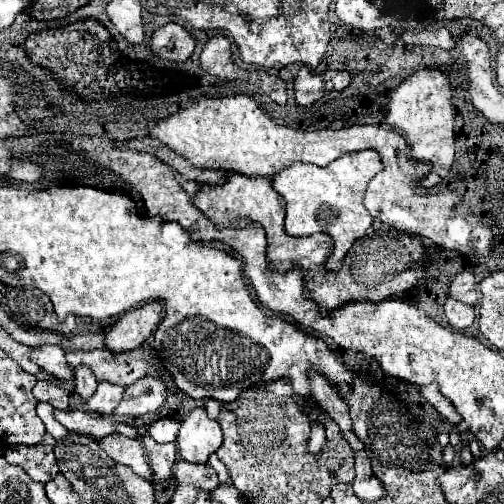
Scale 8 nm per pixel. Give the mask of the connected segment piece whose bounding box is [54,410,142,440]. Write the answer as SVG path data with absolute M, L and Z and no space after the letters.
M54 410L54 418L64 428L68 428L72 432L78 432L78 434L90 434L98 440L104 438L104 436L110 436L110 434L124 434L128 438L142 438L140 428L110 420L108 416L102 416L102 414L80 412L80 410L66 410L66 412Z

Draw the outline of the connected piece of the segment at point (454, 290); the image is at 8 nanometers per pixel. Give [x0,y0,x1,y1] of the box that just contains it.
[450,270,478,306]

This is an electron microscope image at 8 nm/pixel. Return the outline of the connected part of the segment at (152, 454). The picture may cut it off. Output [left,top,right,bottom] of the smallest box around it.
[142,436,176,480]

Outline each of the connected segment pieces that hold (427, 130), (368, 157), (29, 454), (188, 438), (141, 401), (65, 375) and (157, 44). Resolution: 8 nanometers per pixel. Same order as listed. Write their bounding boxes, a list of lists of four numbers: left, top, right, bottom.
[[386,68,454,188],[272,150,382,270],[4,442,58,484],[178,406,222,462],[116,378,168,416],[32,346,74,384],[150,22,196,62]]

